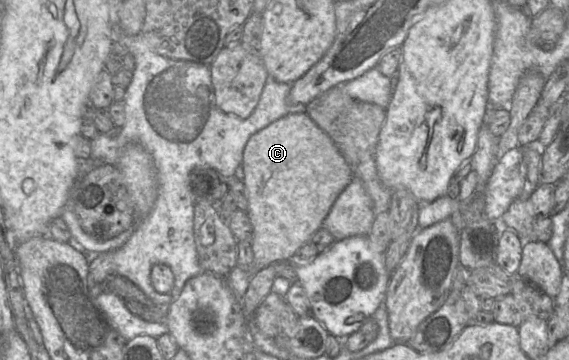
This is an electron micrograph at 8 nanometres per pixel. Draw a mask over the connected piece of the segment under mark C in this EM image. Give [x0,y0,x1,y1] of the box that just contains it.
[226,112,353,302]

